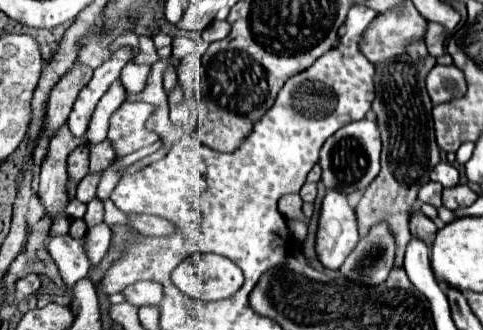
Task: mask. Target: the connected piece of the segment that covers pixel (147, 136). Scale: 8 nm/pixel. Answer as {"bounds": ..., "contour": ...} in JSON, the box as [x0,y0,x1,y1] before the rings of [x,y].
{"bounds":[107,102,159,156],"contour":[[[123,102],[117,112],[113,112],[109,118],[107,140],[115,148],[117,156],[127,156],[159,138],[159,134],[145,128],[153,110],[153,104],[147,102]]]}

